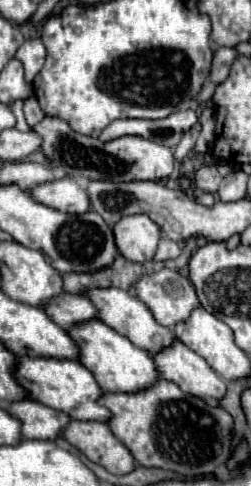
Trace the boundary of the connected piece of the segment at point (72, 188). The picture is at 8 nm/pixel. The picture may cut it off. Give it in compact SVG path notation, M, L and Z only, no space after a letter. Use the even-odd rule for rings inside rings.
M61 178L61 180L39 184L33 188L33 196L35 200L55 210L69 212L69 214L83 214L91 208L85 186L81 186L73 178Z

